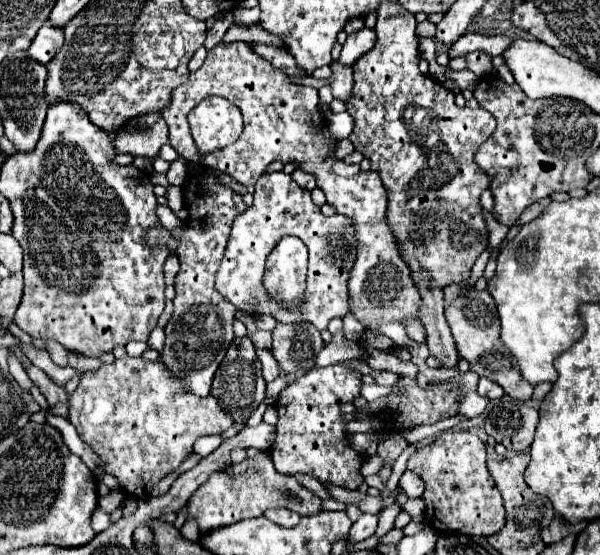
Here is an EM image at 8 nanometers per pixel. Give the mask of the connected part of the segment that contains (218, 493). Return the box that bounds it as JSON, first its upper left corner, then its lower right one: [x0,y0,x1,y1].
[188,450,322,534]

